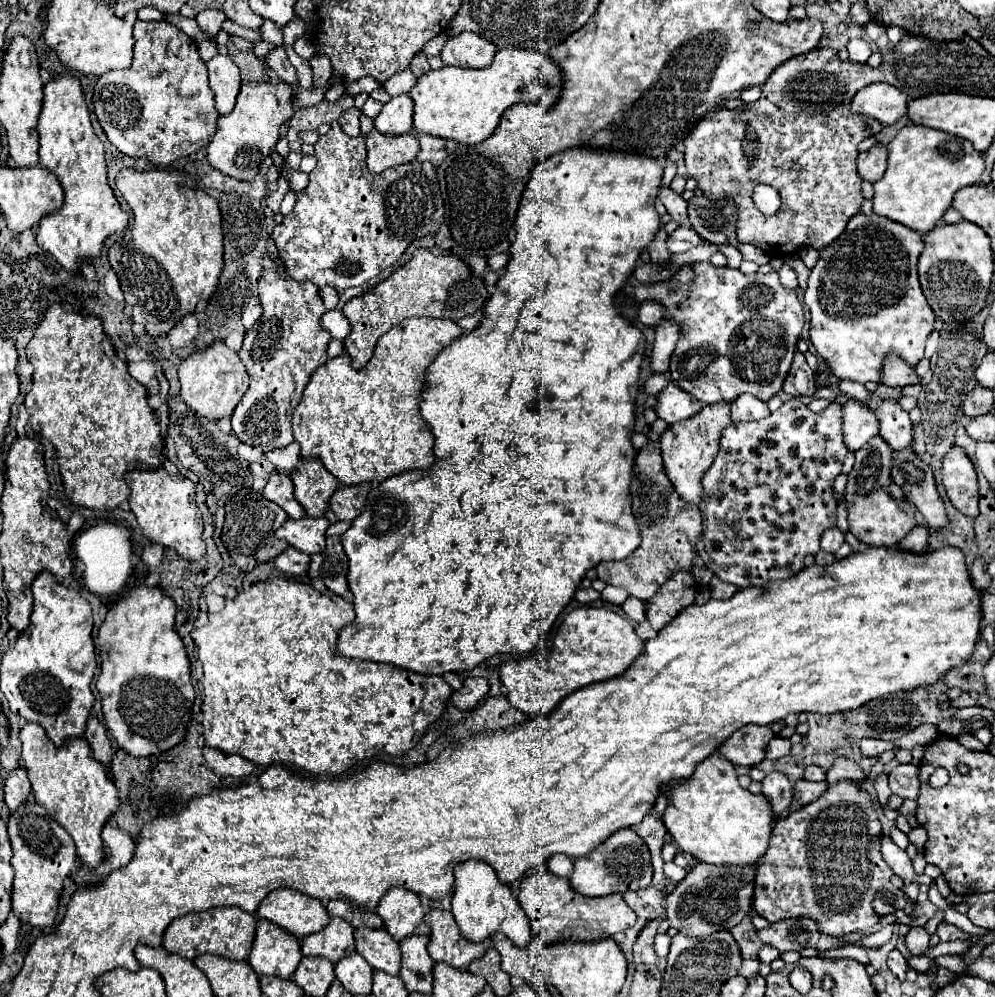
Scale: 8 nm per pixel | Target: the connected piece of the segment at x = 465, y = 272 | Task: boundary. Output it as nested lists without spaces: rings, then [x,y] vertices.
[[[417,249],[407,265],[391,273],[385,281],[381,281],[371,291],[361,297],[353,297],[343,305],[343,315],[351,323],[351,333],[345,337],[343,345],[349,357],[353,359],[353,369],[363,369],[375,349],[377,339],[387,333],[391,327],[409,317],[439,317],[457,321],[465,315],[477,313],[489,293],[485,291],[483,279],[473,277],[469,267],[455,255],[433,255],[429,249]]]

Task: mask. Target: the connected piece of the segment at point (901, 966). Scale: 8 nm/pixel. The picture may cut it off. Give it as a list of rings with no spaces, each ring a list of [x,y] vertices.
[[[893,949],[893,951],[889,953],[889,957],[887,957],[887,965],[889,965],[891,973],[893,973],[899,981],[905,981],[907,961],[905,961],[905,957],[901,955],[901,951],[899,951],[899,949]]]

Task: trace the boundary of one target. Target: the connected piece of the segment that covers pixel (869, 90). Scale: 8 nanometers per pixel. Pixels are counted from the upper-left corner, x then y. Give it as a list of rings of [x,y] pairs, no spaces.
[[[873,83],[855,93],[851,101],[851,111],[859,115],[869,115],[881,121],[881,125],[891,125],[907,113],[907,95],[893,85]]]

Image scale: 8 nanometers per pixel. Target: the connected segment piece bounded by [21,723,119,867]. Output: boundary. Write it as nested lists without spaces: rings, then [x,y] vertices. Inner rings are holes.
[[[27,723],[21,729],[21,741],[21,763],[27,769],[35,803],[45,807],[47,813],[73,837],[81,863],[97,867],[105,857],[101,829],[119,805],[117,789],[107,769],[93,757],[85,739],[69,739],[63,747],[55,747],[37,723]]]

